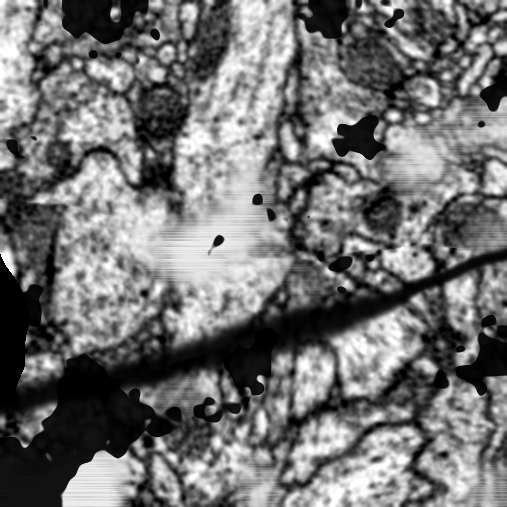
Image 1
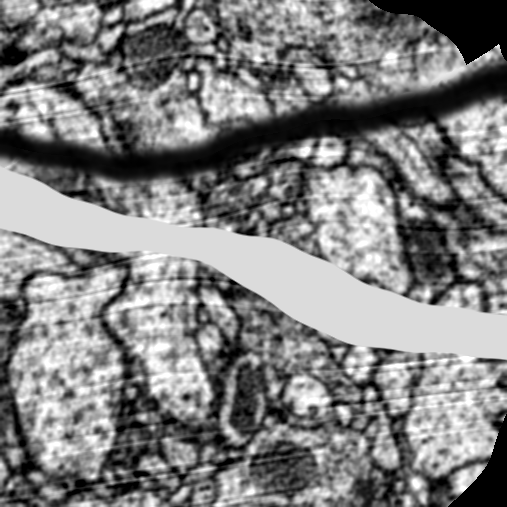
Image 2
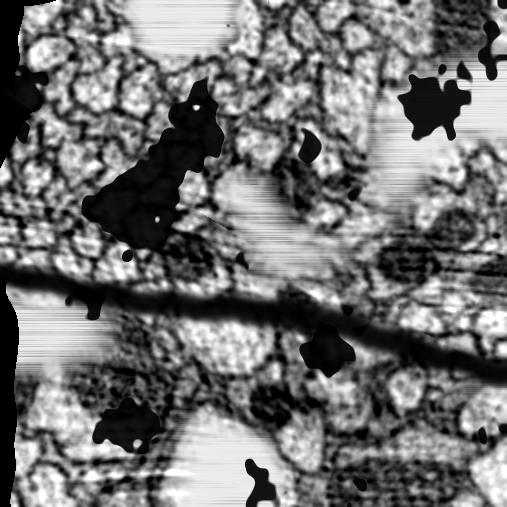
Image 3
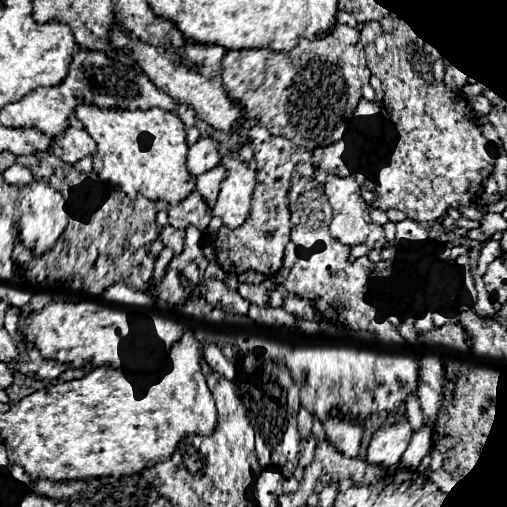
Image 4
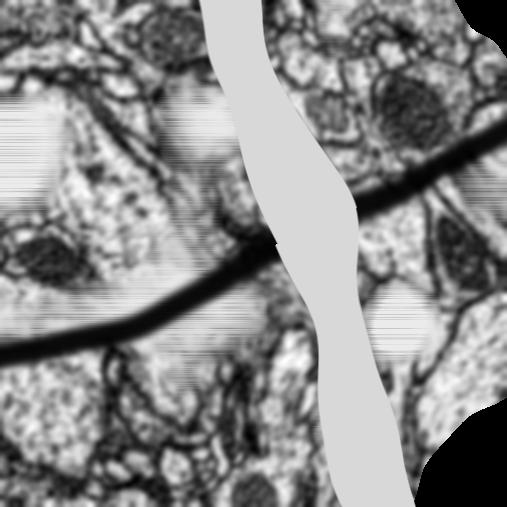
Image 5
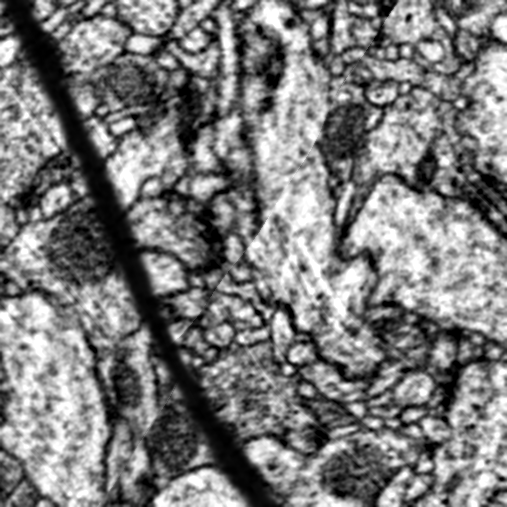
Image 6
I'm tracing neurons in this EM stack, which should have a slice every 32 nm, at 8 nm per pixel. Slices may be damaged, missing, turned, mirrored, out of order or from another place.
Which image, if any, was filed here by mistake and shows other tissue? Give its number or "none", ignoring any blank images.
3

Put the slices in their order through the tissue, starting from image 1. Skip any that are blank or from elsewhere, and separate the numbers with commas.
1, 2, 4, 5, 6

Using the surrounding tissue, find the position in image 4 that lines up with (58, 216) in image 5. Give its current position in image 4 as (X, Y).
(305, 382)

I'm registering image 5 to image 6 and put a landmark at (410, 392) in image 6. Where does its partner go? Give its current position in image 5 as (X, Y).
(182, 469)

